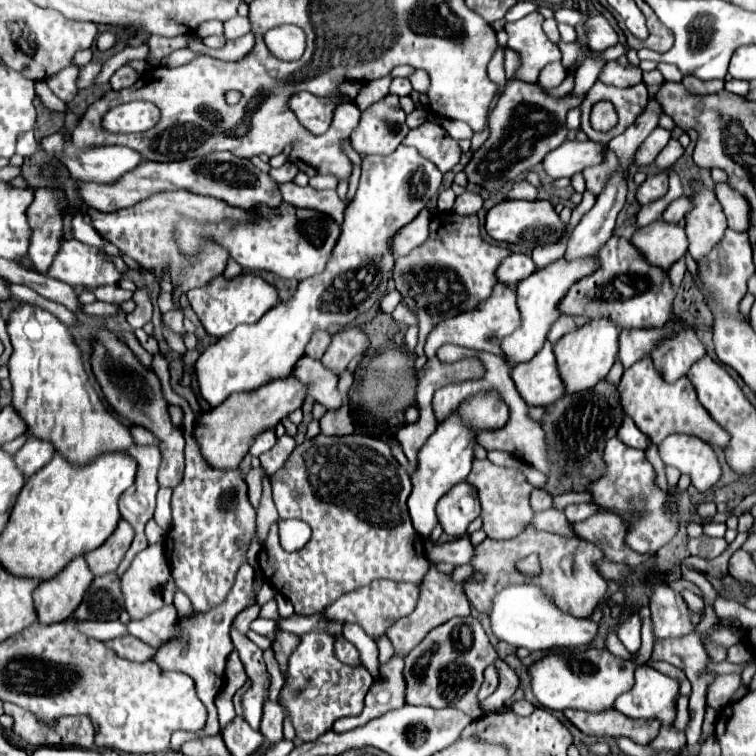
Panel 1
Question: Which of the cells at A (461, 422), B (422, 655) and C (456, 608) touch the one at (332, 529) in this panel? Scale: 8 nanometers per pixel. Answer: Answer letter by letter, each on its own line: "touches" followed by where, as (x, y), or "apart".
A: touches (408, 509)
B: apart
C: touches (425, 574)

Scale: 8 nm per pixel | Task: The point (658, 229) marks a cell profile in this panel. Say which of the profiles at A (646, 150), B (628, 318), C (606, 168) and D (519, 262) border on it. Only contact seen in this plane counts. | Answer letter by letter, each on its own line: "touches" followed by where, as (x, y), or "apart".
A: apart
B: touches (646, 257)
C: apart
D: apart

